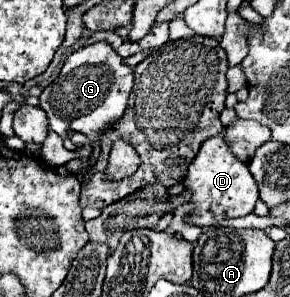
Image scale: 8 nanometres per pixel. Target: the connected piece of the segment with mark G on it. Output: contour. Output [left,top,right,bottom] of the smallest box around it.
[39,42,133,140]

